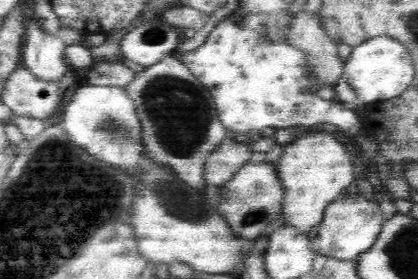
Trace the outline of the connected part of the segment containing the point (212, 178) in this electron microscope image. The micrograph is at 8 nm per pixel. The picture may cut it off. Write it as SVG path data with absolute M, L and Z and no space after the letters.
M229 136L206 158L203 174L205 181L210 186L226 184L242 166L250 162L250 156L251 148Z

